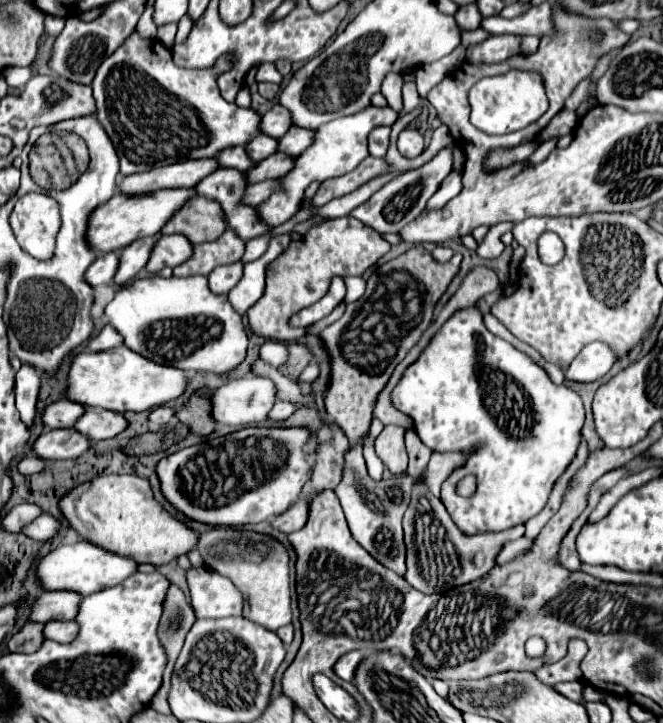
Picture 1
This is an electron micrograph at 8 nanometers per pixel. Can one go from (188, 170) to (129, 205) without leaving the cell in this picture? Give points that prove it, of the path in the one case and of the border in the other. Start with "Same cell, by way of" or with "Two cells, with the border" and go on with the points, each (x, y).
Two cells, with the border (118, 192), (127, 195), (138, 195), (149, 194), (150, 192), (156, 192), (156, 190), (163, 189), (194, 189)

